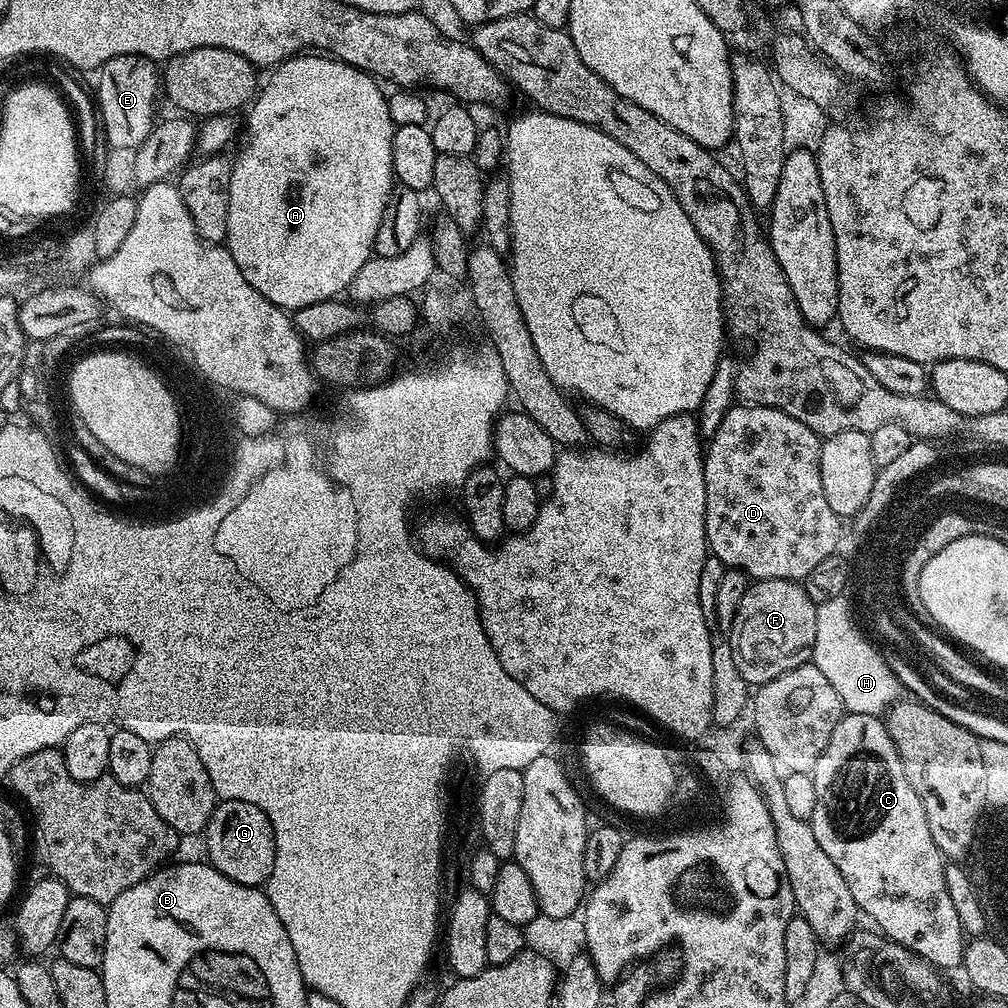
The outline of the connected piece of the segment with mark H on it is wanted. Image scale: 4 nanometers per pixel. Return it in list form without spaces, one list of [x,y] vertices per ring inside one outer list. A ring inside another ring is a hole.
[[[817,607],[816,624],[822,624],[822,628],[816,628],[811,663],[815,664],[818,670],[822,670],[822,674],[826,674],[830,686],[838,690],[838,698],[842,698],[848,712],[877,717],[887,713],[888,709],[901,699],[897,693],[896,680],[890,675],[890,668],[877,659],[875,652],[872,652],[868,645],[863,646],[860,636],[855,637],[855,633],[846,632],[840,634],[836,632],[836,622],[830,624],[822,618],[822,610]]]

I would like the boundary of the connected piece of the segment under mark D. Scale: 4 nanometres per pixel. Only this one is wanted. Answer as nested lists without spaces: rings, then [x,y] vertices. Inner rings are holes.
[[[745,404],[733,406],[722,418],[721,425],[706,444],[704,453],[704,477],[706,478],[706,538],[708,551],[724,563],[725,568],[742,570],[753,581],[758,580],[795,580],[803,582],[806,574],[818,566],[825,558],[837,555],[840,544],[840,524],[842,518],[830,510],[830,502],[826,502],[826,490],[822,490],[822,466],[820,465],[820,446],[822,440],[810,426],[802,426],[798,418],[790,418],[790,414],[782,414],[782,410],[767,408],[761,404]]]

